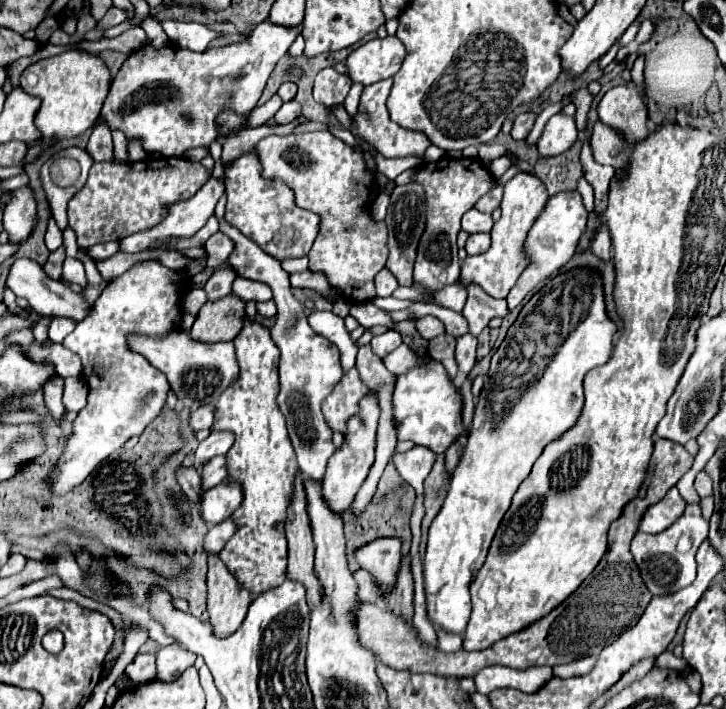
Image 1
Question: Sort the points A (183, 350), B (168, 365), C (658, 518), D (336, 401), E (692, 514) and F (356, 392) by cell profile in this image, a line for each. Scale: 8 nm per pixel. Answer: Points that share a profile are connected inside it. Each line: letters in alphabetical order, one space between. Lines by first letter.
A B
C
D F
E

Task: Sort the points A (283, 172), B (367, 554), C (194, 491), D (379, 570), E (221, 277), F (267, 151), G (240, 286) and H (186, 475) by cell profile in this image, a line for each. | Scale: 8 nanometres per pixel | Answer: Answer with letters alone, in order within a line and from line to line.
A F
B D
C H
E
G

